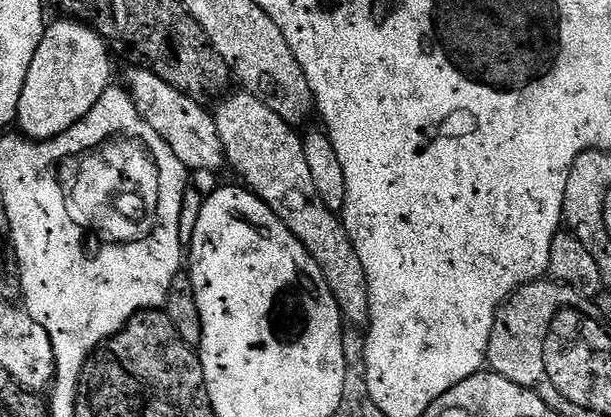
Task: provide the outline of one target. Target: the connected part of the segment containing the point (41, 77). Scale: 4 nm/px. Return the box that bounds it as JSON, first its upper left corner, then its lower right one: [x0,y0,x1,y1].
[16,17,114,141]

